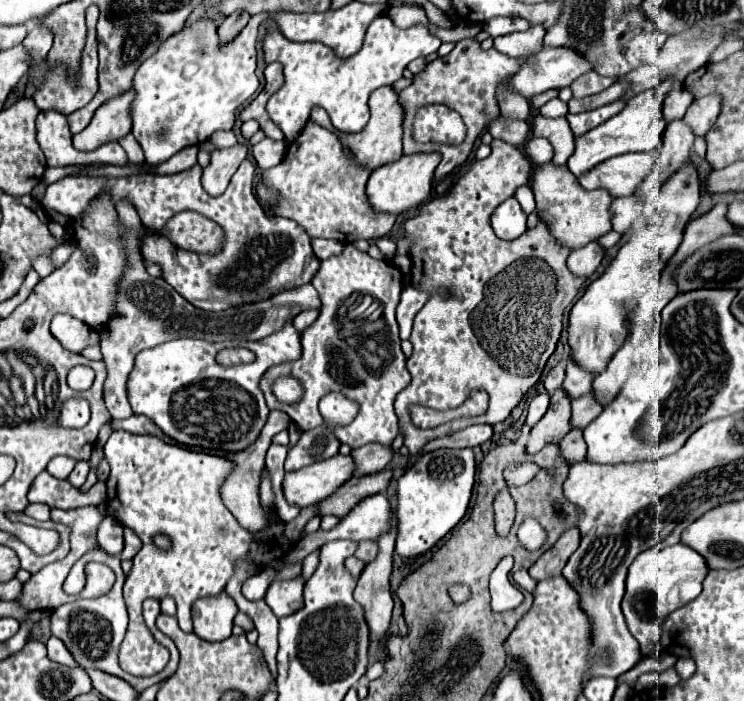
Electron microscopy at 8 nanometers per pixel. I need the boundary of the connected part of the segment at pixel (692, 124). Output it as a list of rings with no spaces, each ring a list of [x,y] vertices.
[[[705,96],[701,100],[695,100],[689,106],[683,120],[693,130],[693,136],[705,136],[707,130],[715,124],[719,112],[721,112],[721,98],[719,96]]]

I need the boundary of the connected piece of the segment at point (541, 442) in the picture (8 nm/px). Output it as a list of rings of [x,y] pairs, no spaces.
[[[557,390],[551,396],[551,406],[545,412],[545,416],[531,428],[529,440],[525,444],[525,452],[535,454],[539,452],[545,444],[557,444],[569,430],[569,418],[571,418],[571,402],[565,398],[567,394],[563,390]]]

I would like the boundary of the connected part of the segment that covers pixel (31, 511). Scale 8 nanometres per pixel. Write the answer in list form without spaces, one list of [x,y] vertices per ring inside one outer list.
[[[29,503],[27,516],[35,518],[35,520],[50,520],[50,507],[43,503]]]

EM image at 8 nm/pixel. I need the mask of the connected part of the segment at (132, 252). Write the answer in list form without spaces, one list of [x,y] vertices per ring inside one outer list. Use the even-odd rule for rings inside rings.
[[[122,200],[116,203],[118,213],[118,223],[123,228],[123,242],[129,258],[129,270],[123,274],[119,280],[119,298],[117,298],[117,310],[121,312],[119,318],[115,318],[107,332],[109,338],[103,338],[103,362],[107,364],[107,380],[105,380],[105,406],[111,414],[111,418],[129,418],[133,414],[127,392],[125,392],[125,382],[129,380],[129,374],[133,370],[135,356],[145,350],[153,348],[157,344],[163,344],[167,340],[175,338],[201,338],[209,342],[221,342],[221,340],[261,340],[285,326],[285,322],[291,322],[301,310],[307,308],[321,308],[321,300],[317,298],[317,290],[311,284],[303,284],[293,290],[283,290],[275,294],[269,300],[255,302],[255,304],[243,304],[231,310],[223,312],[205,312],[189,304],[179,292],[175,292],[165,280],[153,278],[147,274],[143,260],[139,256],[139,242],[137,242],[137,232],[141,230],[141,220],[137,212],[128,201]]]

